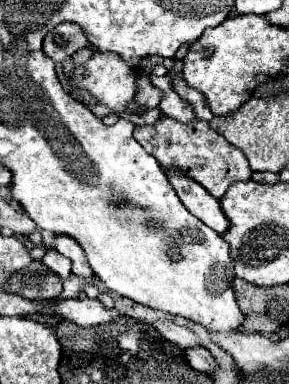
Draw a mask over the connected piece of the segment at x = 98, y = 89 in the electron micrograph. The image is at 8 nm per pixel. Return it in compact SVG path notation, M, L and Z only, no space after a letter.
M94 51L86 63L76 65L74 77L80 89L86 89L112 113L124 113L134 103L136 71L114 53Z

